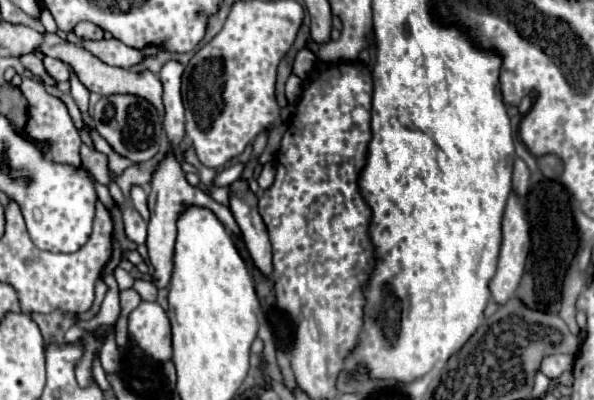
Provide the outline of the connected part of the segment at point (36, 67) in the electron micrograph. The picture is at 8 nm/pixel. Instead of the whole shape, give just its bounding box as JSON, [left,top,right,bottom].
[19,52,55,86]

